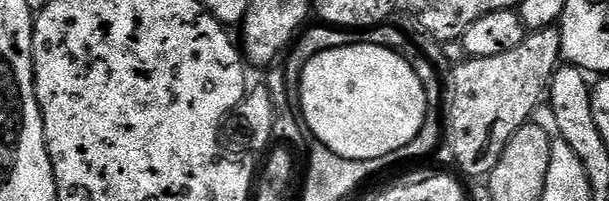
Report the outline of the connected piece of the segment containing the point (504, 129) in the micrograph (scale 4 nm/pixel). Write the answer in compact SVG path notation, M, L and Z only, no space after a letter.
M561 27L527 31L516 50L492 58L463 59L463 64L456 65L450 77L445 77L444 144L450 147L463 177L489 177L512 134L531 123L534 111L543 103L561 56Z

